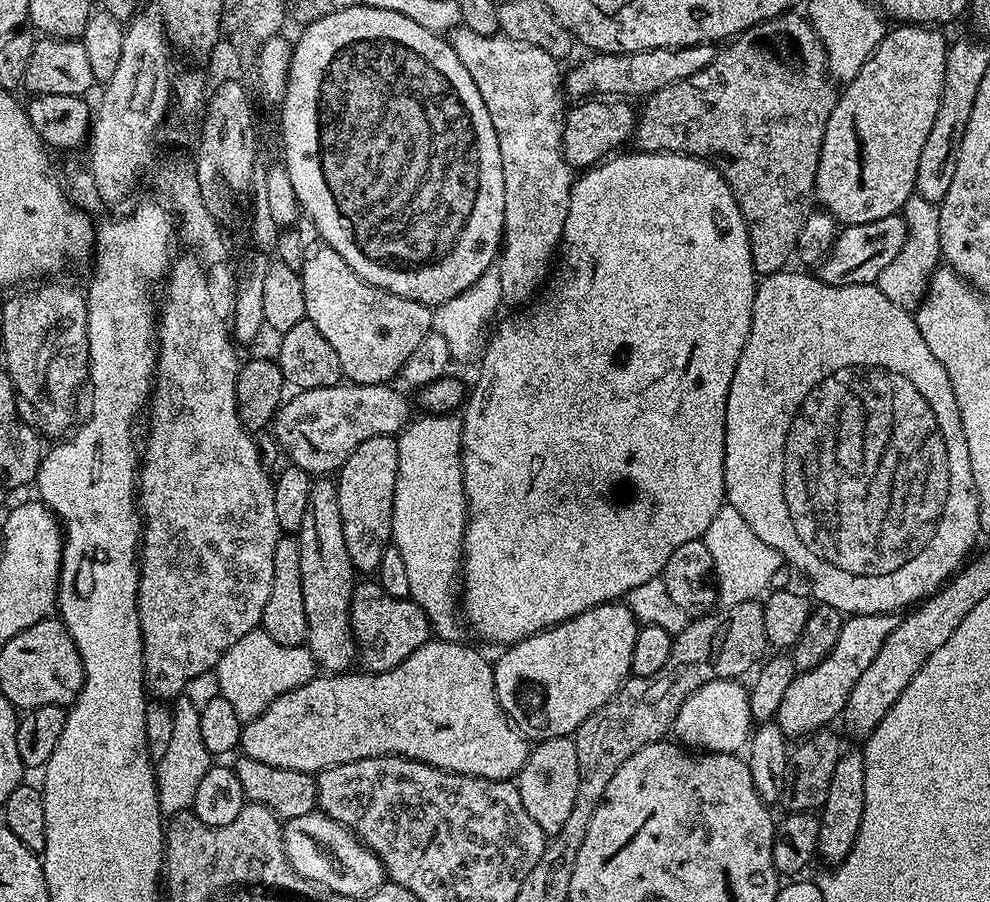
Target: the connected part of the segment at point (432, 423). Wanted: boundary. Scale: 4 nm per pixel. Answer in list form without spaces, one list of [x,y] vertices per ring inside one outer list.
[[[424,414],[419,418],[413,419],[396,440],[398,478],[394,486],[392,544],[406,566],[410,599],[428,615],[431,631],[448,638],[453,635],[452,615],[458,612],[464,525],[468,519],[460,457],[462,419],[456,414]]]

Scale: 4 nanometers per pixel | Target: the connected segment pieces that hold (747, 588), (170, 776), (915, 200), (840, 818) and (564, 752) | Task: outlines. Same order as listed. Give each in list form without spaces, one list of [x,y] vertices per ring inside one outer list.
[[[726,502],[720,507],[714,522],[710,522],[702,539],[706,550],[710,550],[714,588],[718,593],[718,600],[722,602],[721,605],[754,600],[763,597],[769,591],[768,583],[775,578],[776,571],[779,570],[780,564],[782,565],[782,557],[778,550],[774,550],[774,546],[766,546],[766,542],[762,542],[762,538],[758,538],[758,534],[750,530],[746,518],[742,518],[742,514],[738,514],[738,510],[734,510],[732,504]]]
[[[180,693],[172,702],[172,738],[164,758],[155,763],[156,793],[159,796],[161,815],[170,817],[191,809],[198,785],[211,768],[214,760],[202,741],[201,716],[196,702],[187,693]]]
[[[913,194],[905,202],[902,215],[906,222],[906,242],[898,252],[894,262],[878,274],[875,286],[879,295],[890,298],[894,306],[902,306],[902,310],[915,313],[928,294],[928,283],[936,269],[941,267],[940,254],[940,209],[937,205],[926,202],[926,198]]]
[[[841,751],[838,766],[830,778],[830,790],[826,790],[826,802],[819,809],[820,829],[818,830],[817,857],[829,866],[842,863],[856,845],[858,830],[862,826],[862,810],[866,806],[866,766],[863,751]]]
[[[549,736],[541,741],[537,748],[535,745],[529,751],[528,760],[518,777],[518,787],[526,814],[530,814],[540,829],[551,837],[562,830],[562,822],[566,822],[578,794],[578,750],[575,739],[566,736]]]

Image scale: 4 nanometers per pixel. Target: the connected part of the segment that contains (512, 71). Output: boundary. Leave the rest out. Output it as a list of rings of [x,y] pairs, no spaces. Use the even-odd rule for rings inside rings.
[[[461,26],[450,34],[450,43],[462,66],[470,70],[470,78],[474,78],[474,86],[478,86],[478,94],[482,94],[482,102],[490,114],[490,122],[494,122],[504,183],[504,239],[498,256],[502,301],[505,305],[524,306],[541,291],[540,283],[549,279],[548,263],[551,262],[552,255],[554,260],[561,247],[572,197],[574,170],[566,162],[563,150],[566,93],[562,87],[562,68],[544,50],[514,42],[499,34],[483,36]]]

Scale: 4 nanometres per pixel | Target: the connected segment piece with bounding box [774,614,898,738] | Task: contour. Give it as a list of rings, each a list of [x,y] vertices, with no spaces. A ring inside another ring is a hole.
[[[892,614],[848,616],[845,619],[842,634],[838,634],[838,642],[834,650],[830,650],[830,654],[826,654],[826,658],[822,658],[822,662],[818,662],[814,670],[799,673],[786,689],[774,721],[784,731],[785,737],[810,736],[814,732],[821,731],[825,726],[831,725],[828,723],[835,716],[837,719],[843,713],[854,684],[877,657],[883,642],[890,637],[897,623],[897,617]]]

